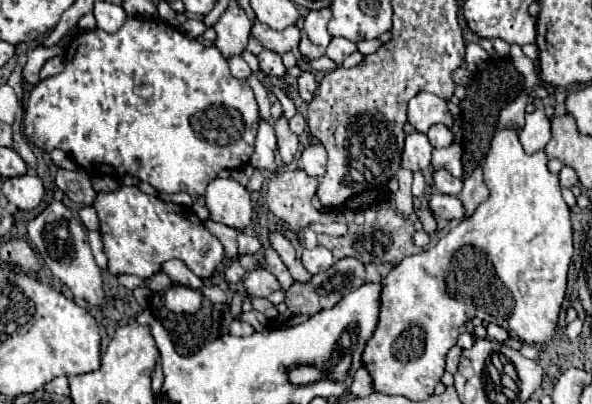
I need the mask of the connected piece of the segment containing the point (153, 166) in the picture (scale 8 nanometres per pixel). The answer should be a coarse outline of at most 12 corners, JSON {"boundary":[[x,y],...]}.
{"boundary":[[163,19],[75,35],[25,135],[205,195],[259,107]]}

